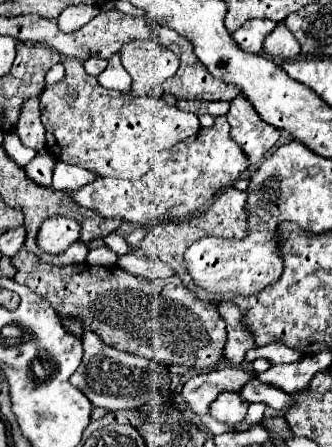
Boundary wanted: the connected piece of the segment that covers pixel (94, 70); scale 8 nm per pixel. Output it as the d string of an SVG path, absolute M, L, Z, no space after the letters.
M91 57L91 59L85 61L85 69L87 69L87 73L89 73L89 75L95 75L95 77L97 77L101 71L105 71L107 65L109 65L108 60L95 59L95 57Z

